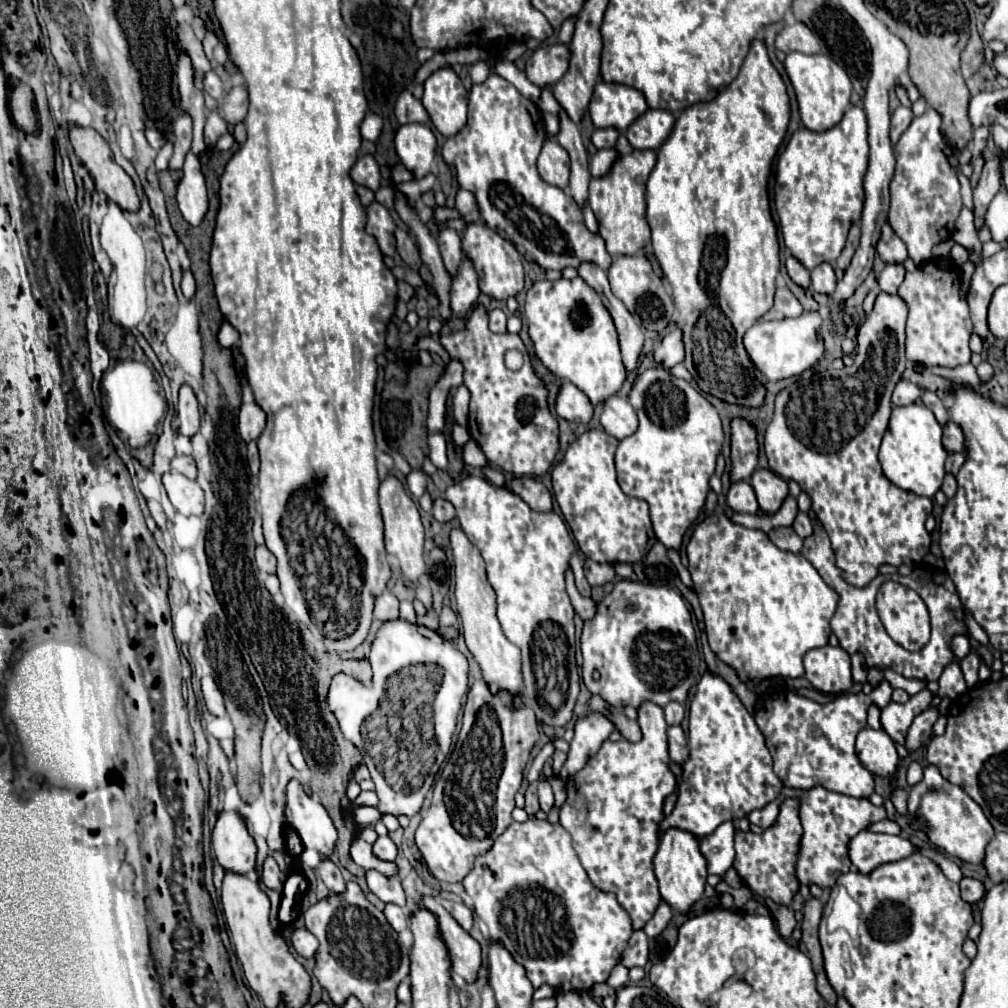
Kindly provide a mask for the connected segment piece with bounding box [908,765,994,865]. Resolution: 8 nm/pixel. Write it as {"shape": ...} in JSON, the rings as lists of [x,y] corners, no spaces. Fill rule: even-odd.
{"shape":[[[928,765],[924,769],[924,779],[920,783],[912,785],[908,791],[908,817],[912,817],[916,821],[914,825],[918,829],[924,829],[924,833],[928,835],[928,841],[932,845],[944,849],[948,855],[952,855],[964,863],[980,865],[986,855],[984,849],[990,843],[990,839],[994,837],[992,825],[988,823],[980,805],[974,803],[961,787],[944,779],[934,765]]]}

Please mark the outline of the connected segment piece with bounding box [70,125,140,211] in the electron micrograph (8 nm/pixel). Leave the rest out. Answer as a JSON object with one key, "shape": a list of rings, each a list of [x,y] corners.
{"shape":[[[72,125],[70,127],[70,143],[78,155],[78,159],[84,163],[84,167],[90,171],[90,175],[94,177],[96,189],[104,191],[108,195],[110,201],[118,203],[122,209],[126,211],[138,211],[140,207],[140,197],[136,193],[136,187],[132,183],[132,179],[128,177],[128,173],[112,159],[112,151],[108,147],[108,143],[104,141],[104,137],[100,137],[92,127],[80,127],[80,125]]]}

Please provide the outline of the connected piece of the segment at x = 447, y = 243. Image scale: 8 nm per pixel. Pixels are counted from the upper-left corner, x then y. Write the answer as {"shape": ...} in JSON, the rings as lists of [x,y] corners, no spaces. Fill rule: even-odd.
{"shape":[[[442,229],[438,235],[438,247],[444,259],[444,267],[450,277],[458,275],[460,261],[462,261],[462,245],[460,245],[460,235],[454,229]]]}

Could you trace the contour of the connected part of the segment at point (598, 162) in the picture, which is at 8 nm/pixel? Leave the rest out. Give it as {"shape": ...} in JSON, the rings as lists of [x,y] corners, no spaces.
{"shape":[[[602,149],[602,151],[598,151],[598,153],[590,159],[590,173],[592,173],[594,177],[606,175],[616,157],[618,157],[618,153],[616,153],[614,149]]]}

